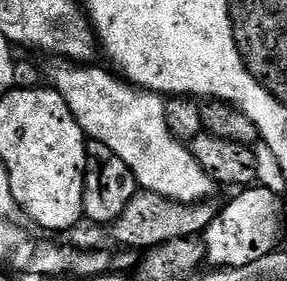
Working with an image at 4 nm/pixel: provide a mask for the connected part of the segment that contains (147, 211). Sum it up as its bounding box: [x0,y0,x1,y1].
[111,189,218,252]

